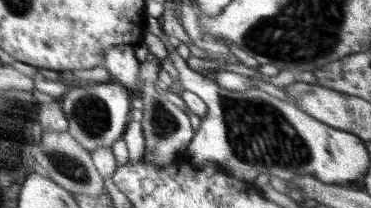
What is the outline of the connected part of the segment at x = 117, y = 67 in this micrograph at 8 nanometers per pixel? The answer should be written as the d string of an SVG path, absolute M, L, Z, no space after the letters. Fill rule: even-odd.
M115 45L104 54L101 66L126 89L140 89L139 61L133 46Z

